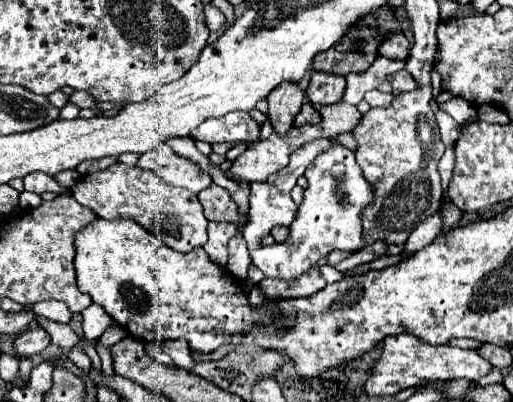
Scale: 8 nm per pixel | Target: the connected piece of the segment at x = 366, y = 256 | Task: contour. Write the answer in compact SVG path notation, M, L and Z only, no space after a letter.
M377 240L375 244L371 244L360 251L354 252L349 258L339 262L335 268L344 273L360 264L371 262L373 259L383 256L385 250L387 250L387 244L381 242L381 240Z

